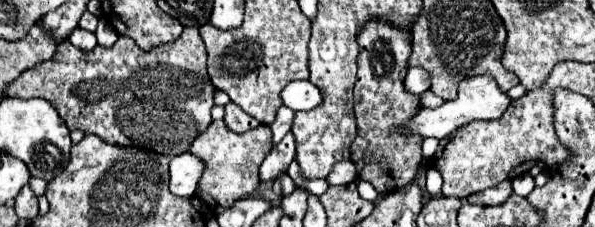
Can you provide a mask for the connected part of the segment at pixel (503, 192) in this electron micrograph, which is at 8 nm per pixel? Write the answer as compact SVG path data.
M500 182L498 186L494 186L494 188L486 188L486 190L482 190L482 192L478 192L478 194L472 194L470 198L468 198L468 202L470 204L480 204L480 206L498 206L498 204L502 204L508 196L512 194L512 182Z

